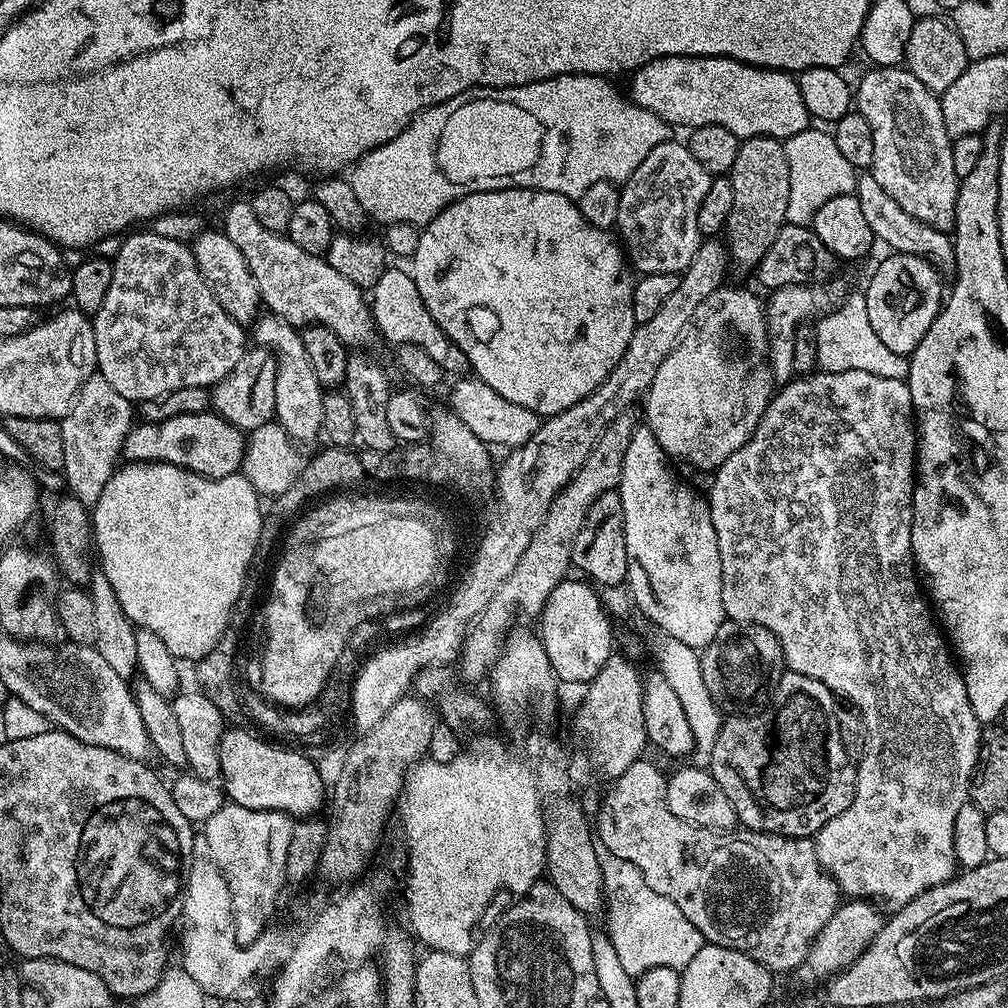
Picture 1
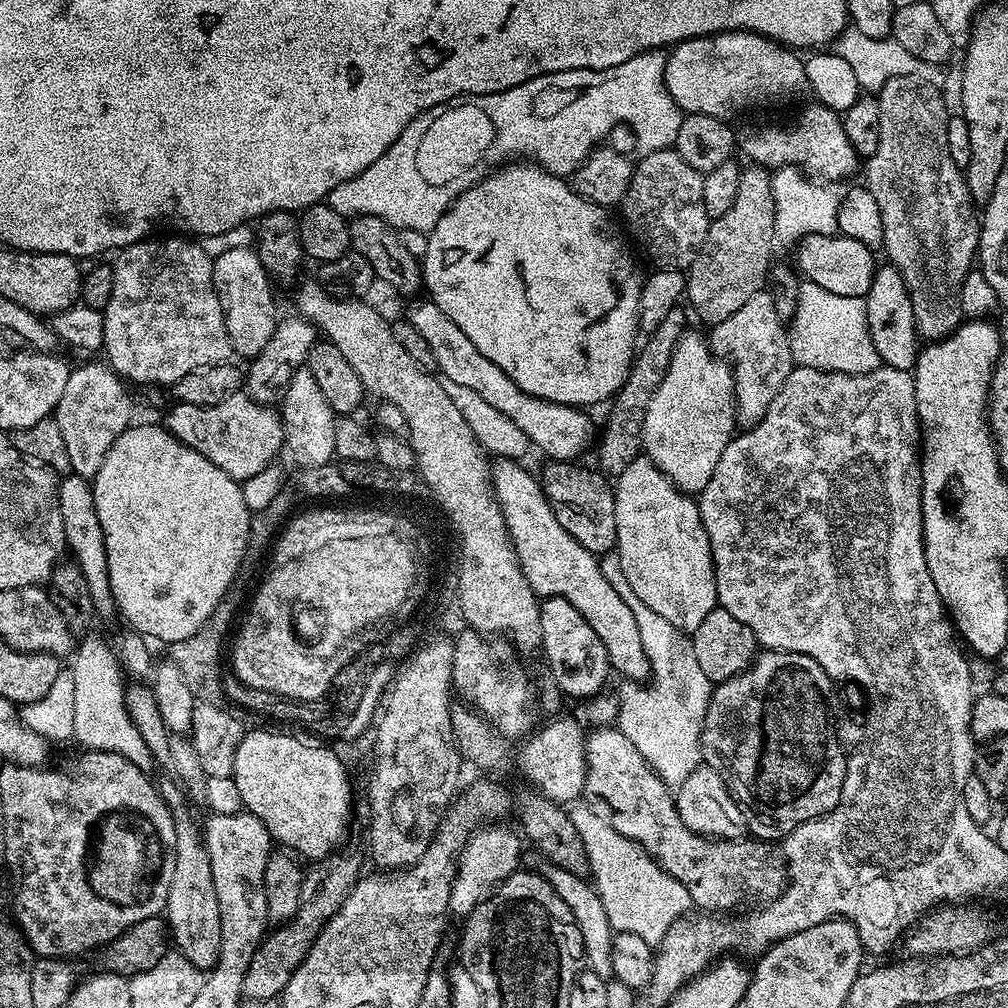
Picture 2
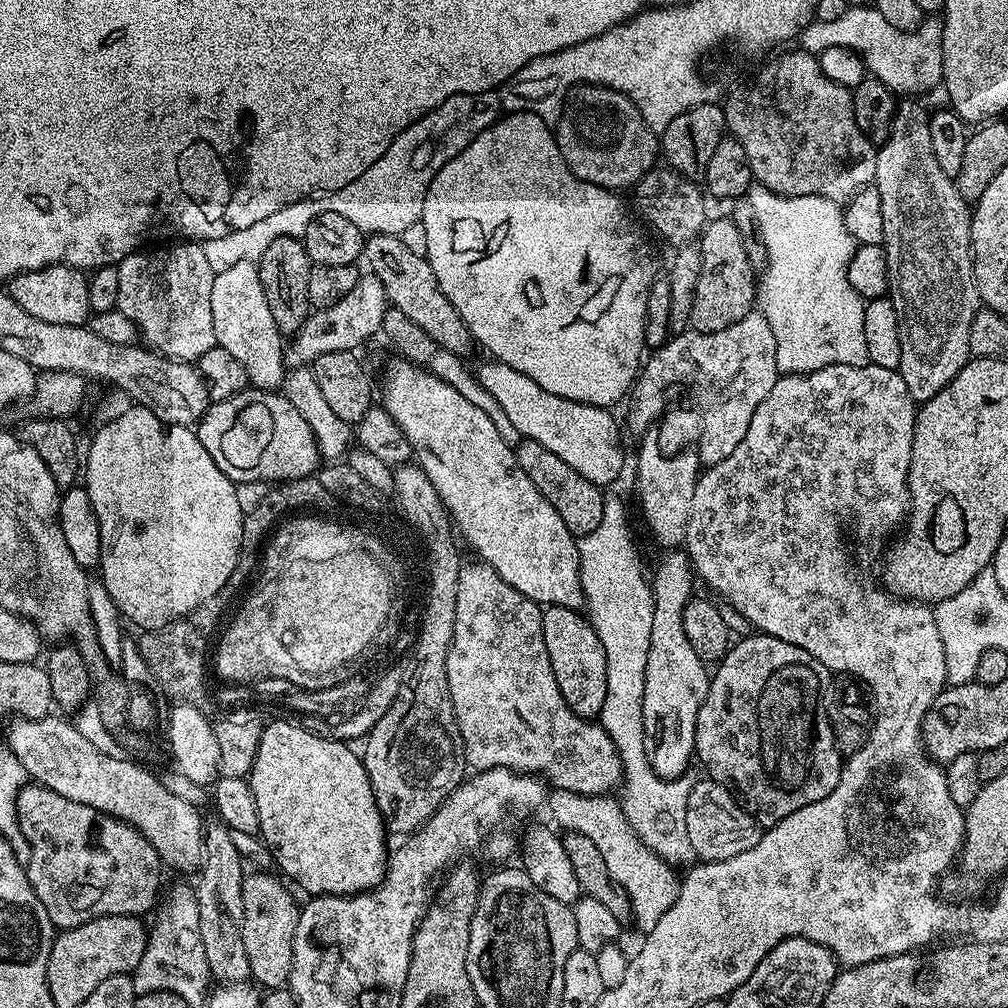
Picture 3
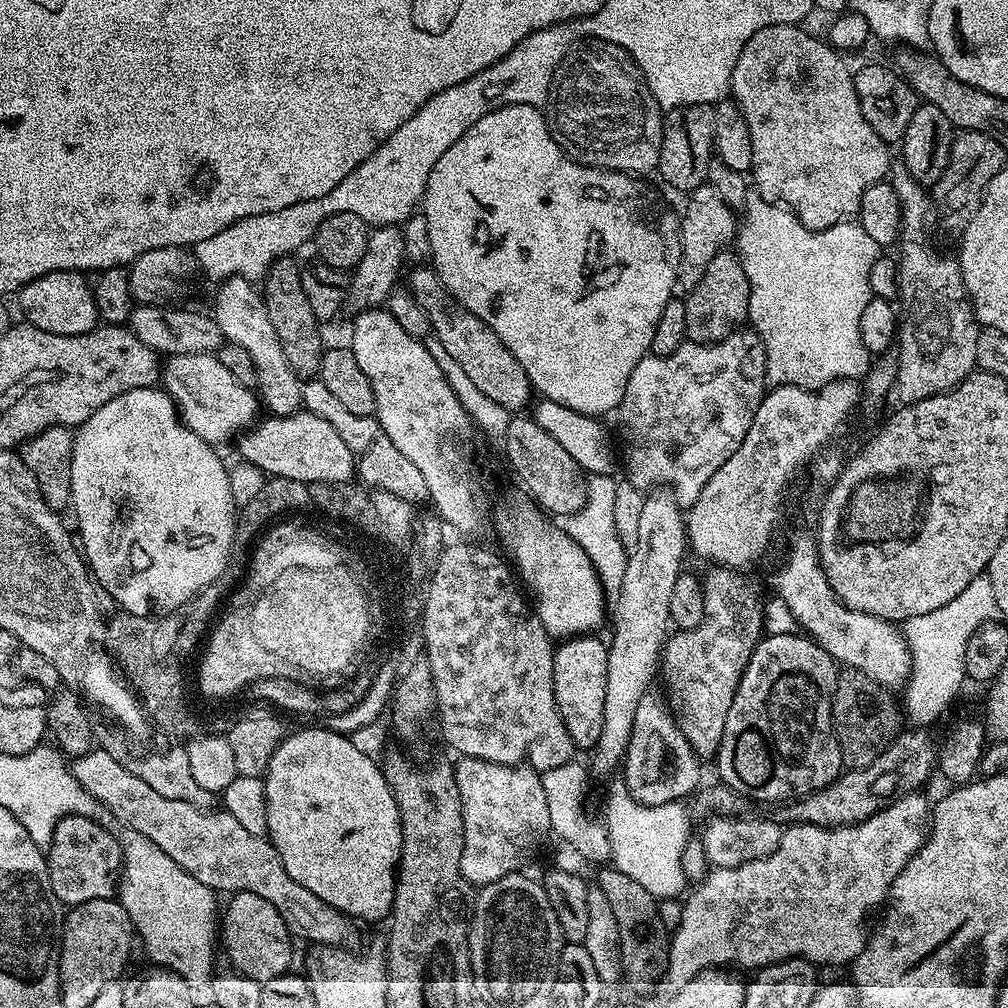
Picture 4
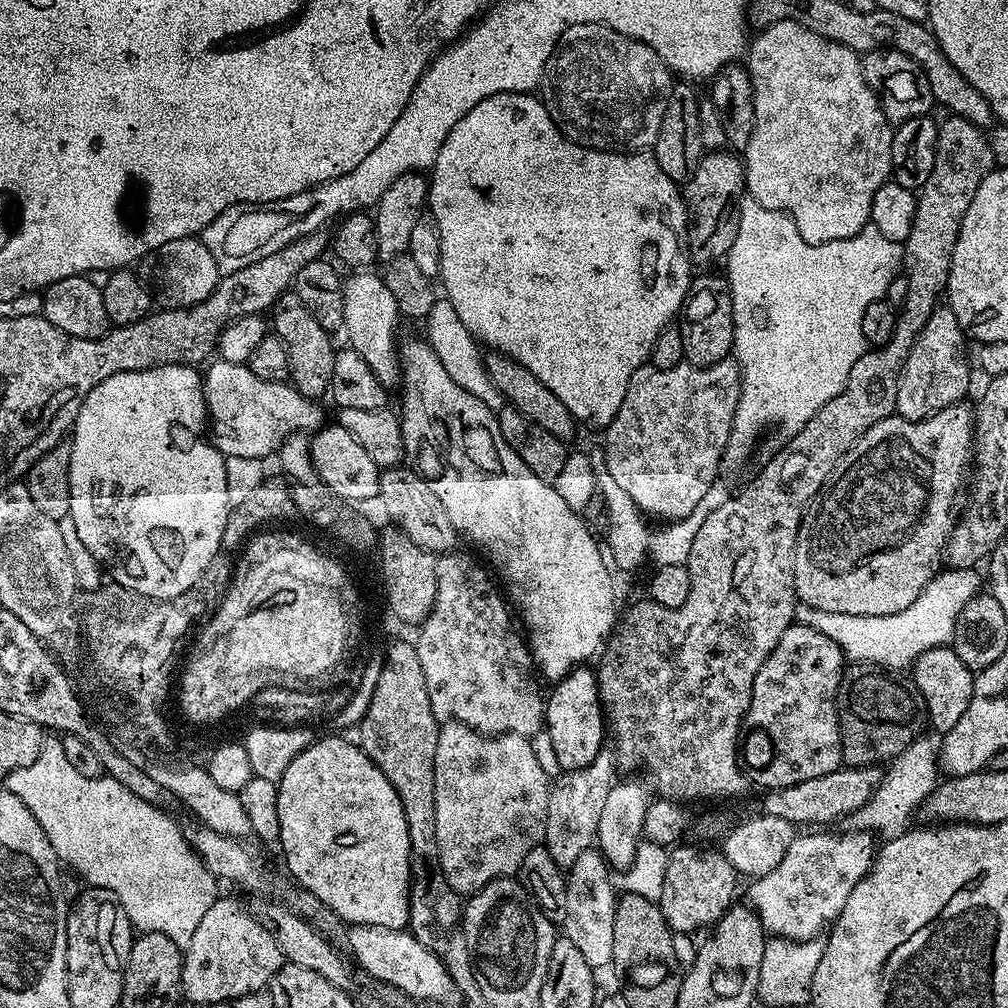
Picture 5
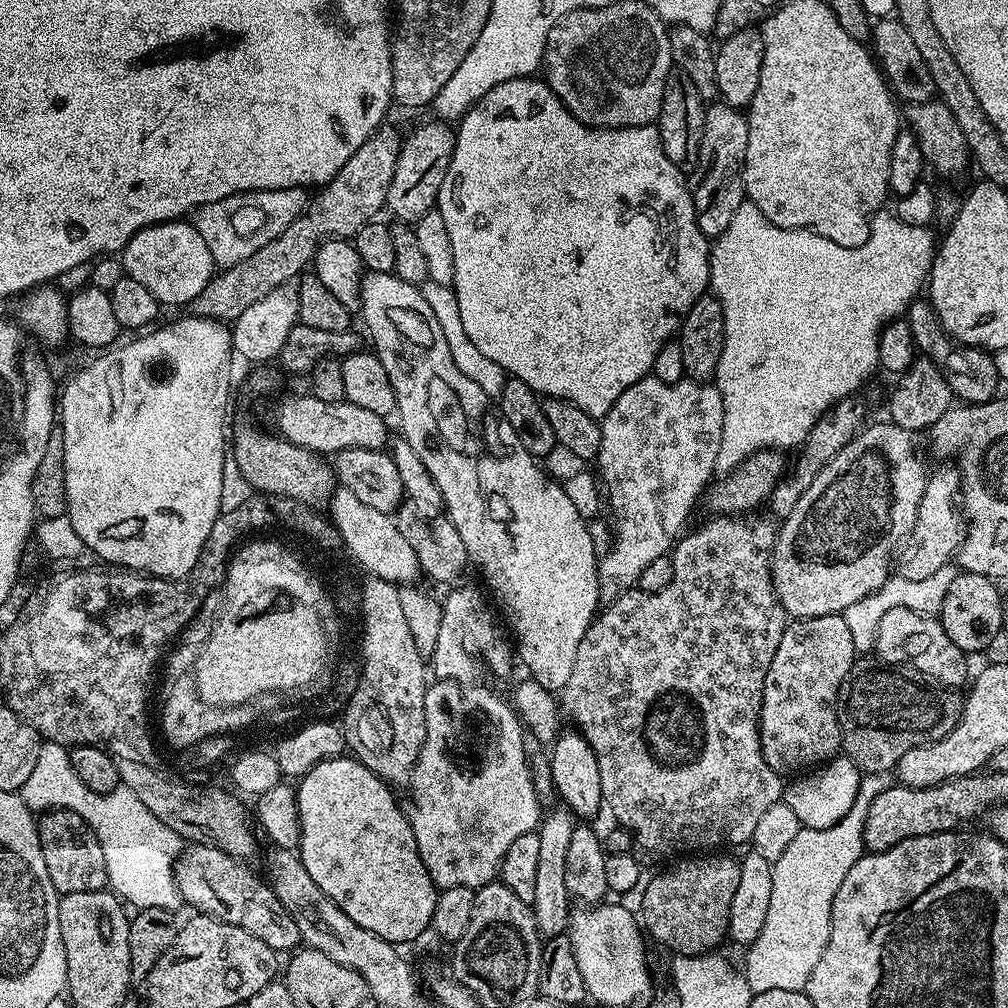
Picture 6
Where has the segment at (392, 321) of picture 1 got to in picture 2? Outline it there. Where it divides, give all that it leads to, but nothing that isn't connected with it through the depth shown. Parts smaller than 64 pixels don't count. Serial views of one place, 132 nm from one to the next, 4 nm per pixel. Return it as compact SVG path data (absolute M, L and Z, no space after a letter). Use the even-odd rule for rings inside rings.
M423 299L412 302L417 304L409 306L406 320L422 334L424 341L430 346L440 376L451 378L454 382L466 386L466 390L474 390L474 394L482 394L485 402L490 402L494 410L502 410L502 414L506 414L506 418L510 418L510 422L514 422L514 426L518 426L518 430L526 434L529 445L533 449L541 448L553 461L575 461L576 455L591 440L593 443L592 420L584 413L587 411L570 404L555 404L526 394L526 390L519 388L514 378L506 374L506 370L494 366L494 362L486 358L486 354L478 351L478 346L474 346L474 342L470 342L470 338L466 338L462 330L458 330L458 325L450 322L450 318L446 318L446 314L438 310L433 300Z

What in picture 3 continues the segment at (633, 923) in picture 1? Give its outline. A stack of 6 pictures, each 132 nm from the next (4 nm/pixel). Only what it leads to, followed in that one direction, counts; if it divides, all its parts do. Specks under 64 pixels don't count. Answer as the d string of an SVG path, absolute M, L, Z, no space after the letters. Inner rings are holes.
M556 788L553 793L553 796L551 793L547 797L546 808L552 811L553 818L557 820L555 823L568 832L581 832L598 846L599 853L610 870L610 877L614 882L620 883L629 896L631 919L636 920L641 933L647 934L654 930L654 926L658 926L658 918L662 918L662 914L666 914L666 910L674 906L674 898L678 898L681 877L677 869L654 854L654 850L647 848L642 838L638 838L625 818L624 811L620 809L619 799L612 797L611 800L608 797L611 795L608 794L583 796L561 788Z

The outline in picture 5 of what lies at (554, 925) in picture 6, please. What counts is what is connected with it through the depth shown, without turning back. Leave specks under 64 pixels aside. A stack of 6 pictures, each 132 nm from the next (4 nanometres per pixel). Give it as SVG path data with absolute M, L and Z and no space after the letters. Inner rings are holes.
M602 750L590 766L561 771L551 781L546 806L546 826L543 847L550 850L550 858L558 866L568 870L583 851L596 844L598 818L602 815L602 805L610 795L613 784L617 783L618 761L611 751Z

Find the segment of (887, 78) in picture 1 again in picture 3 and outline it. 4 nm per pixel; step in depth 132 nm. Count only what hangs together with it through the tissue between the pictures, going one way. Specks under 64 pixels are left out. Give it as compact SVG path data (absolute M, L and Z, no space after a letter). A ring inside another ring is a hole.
M904 98L896 105L896 113L890 126L890 134L884 144L876 150L876 179L874 181L879 196L882 198L882 222L884 223L884 253L888 263L888 296L892 301L894 310L898 314L898 338L902 342L902 358L898 369L902 382L906 382L906 390L910 390L913 400L923 402L934 398L954 377L960 373L962 366L966 366L972 351L970 350L970 326L974 322L982 301L976 292L976 279L972 265L972 208L969 201L958 194L956 182L938 166L938 158L934 158L932 145L932 118L929 109L924 109L916 98Z

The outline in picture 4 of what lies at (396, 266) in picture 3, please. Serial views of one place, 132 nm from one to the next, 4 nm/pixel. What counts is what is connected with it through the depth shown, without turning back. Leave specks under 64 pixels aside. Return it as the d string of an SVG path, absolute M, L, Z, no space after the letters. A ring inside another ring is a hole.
M416 266L411 271L406 287L416 304L426 310L431 335L436 336L442 346L446 346L450 358L454 358L454 362L458 362L458 366L466 370L470 382L474 382L474 386L478 386L478 390L482 390L486 398L498 402L498 406L505 408L509 414L523 413L527 409L524 407L533 403L534 389L526 370L522 370L522 362L518 362L518 358L510 354L502 338L498 338L498 334L494 334L494 330L490 330L490 326L482 322L482 318L470 314L470 310L463 308L450 295L435 268Z

